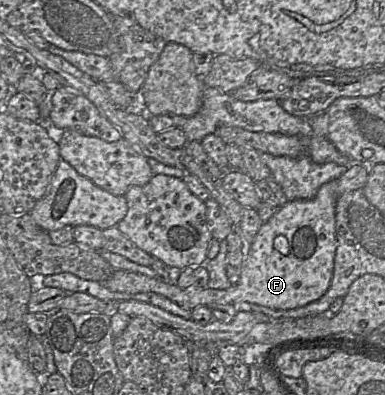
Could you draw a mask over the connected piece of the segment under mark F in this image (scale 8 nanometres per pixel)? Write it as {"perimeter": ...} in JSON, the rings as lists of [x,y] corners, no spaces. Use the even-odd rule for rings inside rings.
{"perimeter":[[[350,163],[337,179],[324,183],[311,199],[287,201],[259,228],[247,255],[243,256],[239,280],[227,289],[180,288],[158,277],[115,270],[113,275],[100,283],[113,292],[153,292],[167,297],[178,306],[192,310],[196,306],[216,304],[254,303],[275,310],[304,307],[321,298],[328,290],[334,271],[336,241],[336,202],[346,192],[362,190],[367,183],[369,168]]]}

